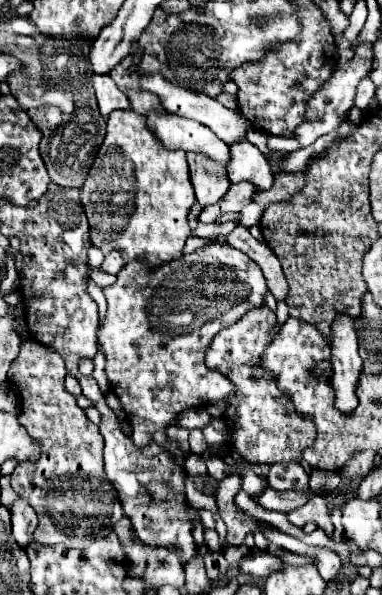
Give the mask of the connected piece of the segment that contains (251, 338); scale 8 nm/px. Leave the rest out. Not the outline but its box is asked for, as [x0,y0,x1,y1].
[206,308,316,464]

